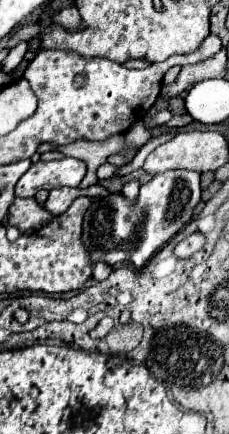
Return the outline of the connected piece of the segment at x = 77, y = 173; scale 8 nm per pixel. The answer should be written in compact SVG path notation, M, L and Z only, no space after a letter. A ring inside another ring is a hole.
M64 157L60 161L38 161L32 163L30 169L20 177L16 183L18 197L34 197L40 189L54 189L54 187L78 187L86 173L86 163L74 157Z

